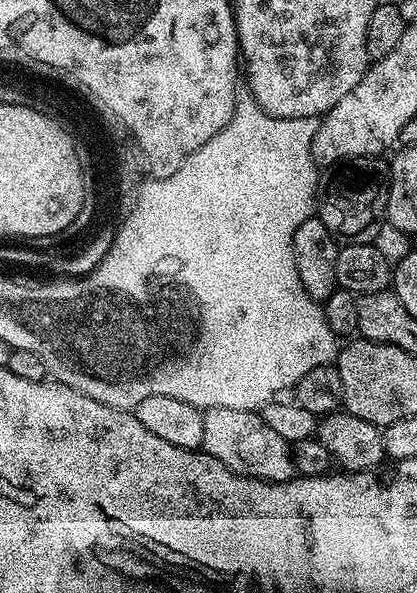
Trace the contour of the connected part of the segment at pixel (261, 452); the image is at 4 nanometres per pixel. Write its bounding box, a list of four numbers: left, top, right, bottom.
[201,407,295,481]

